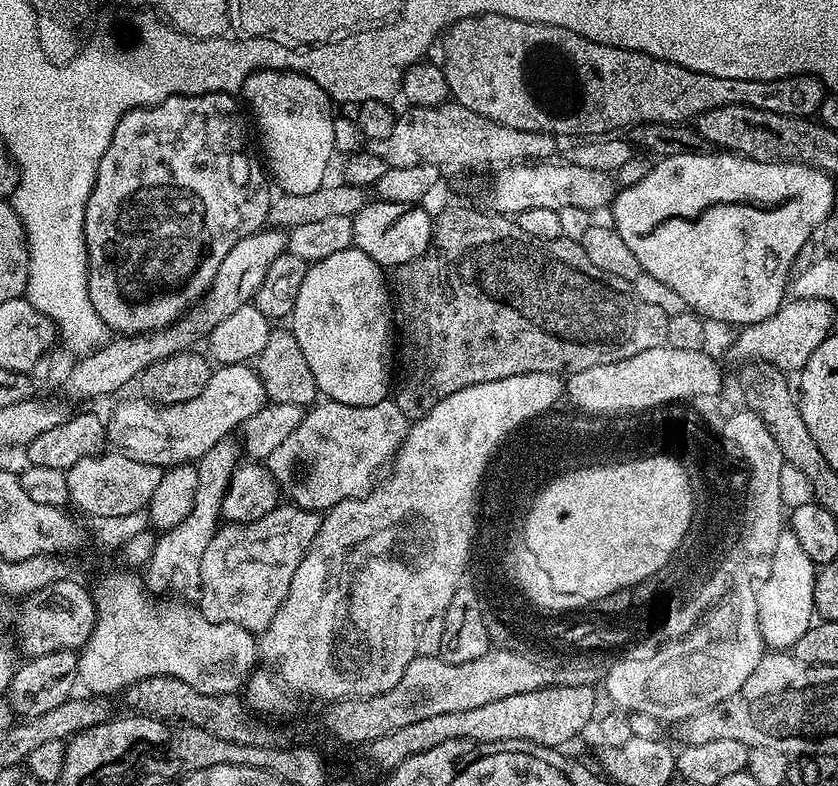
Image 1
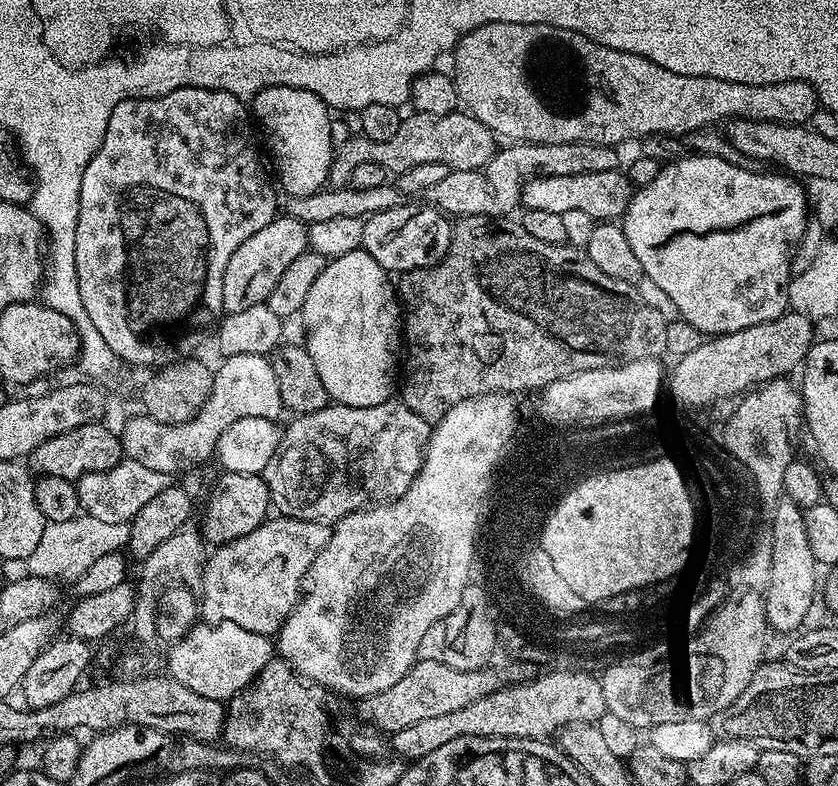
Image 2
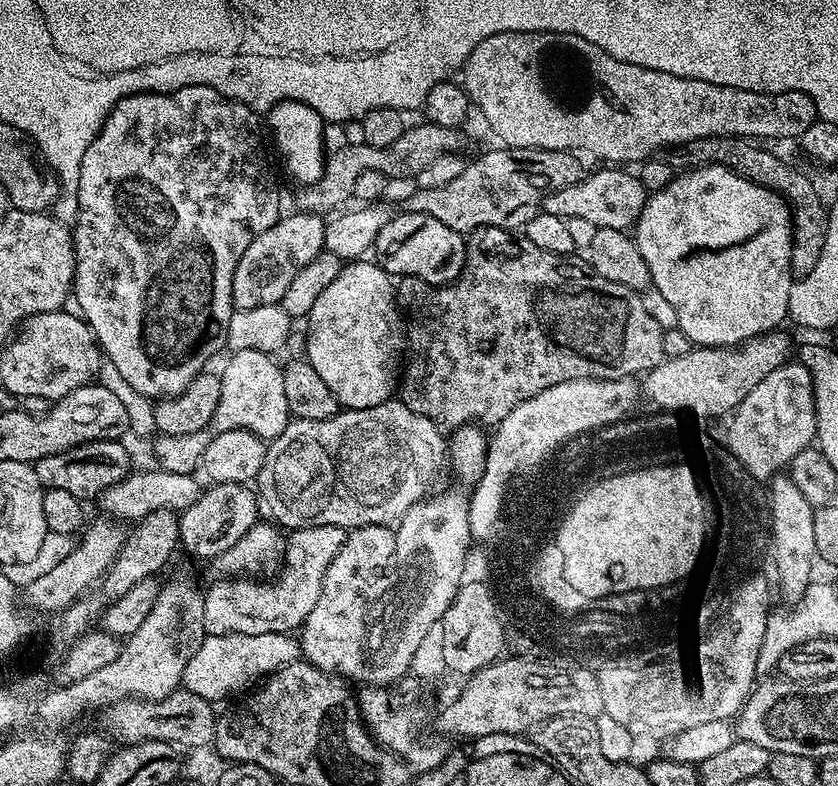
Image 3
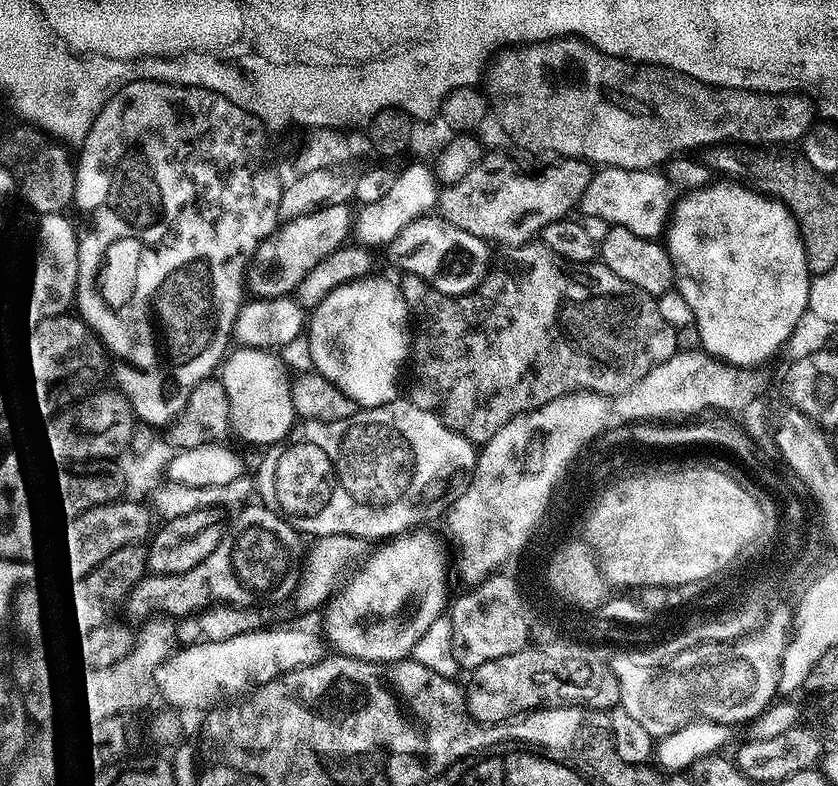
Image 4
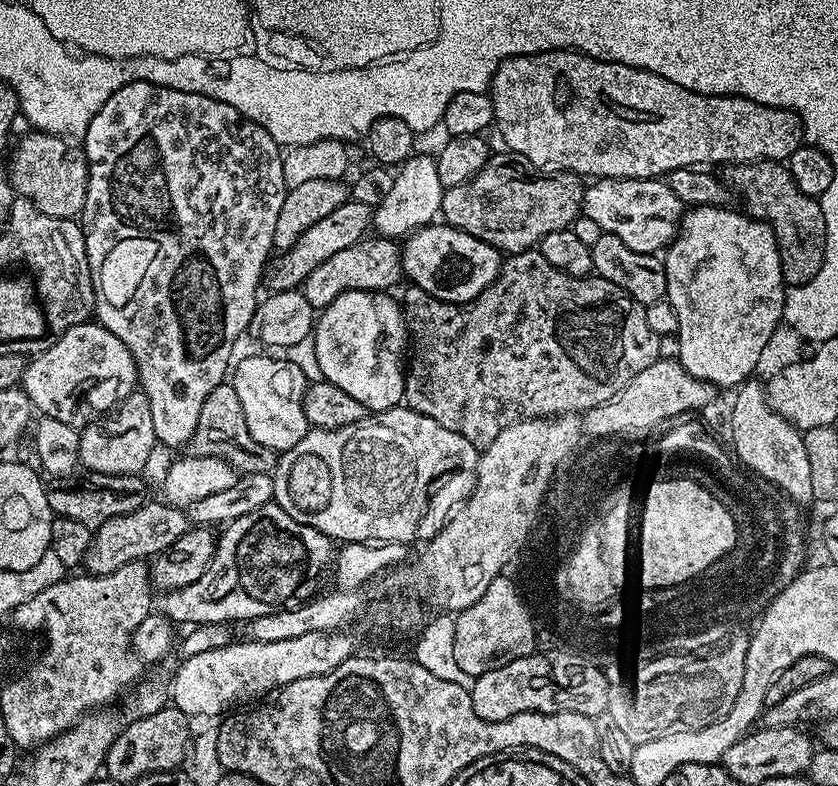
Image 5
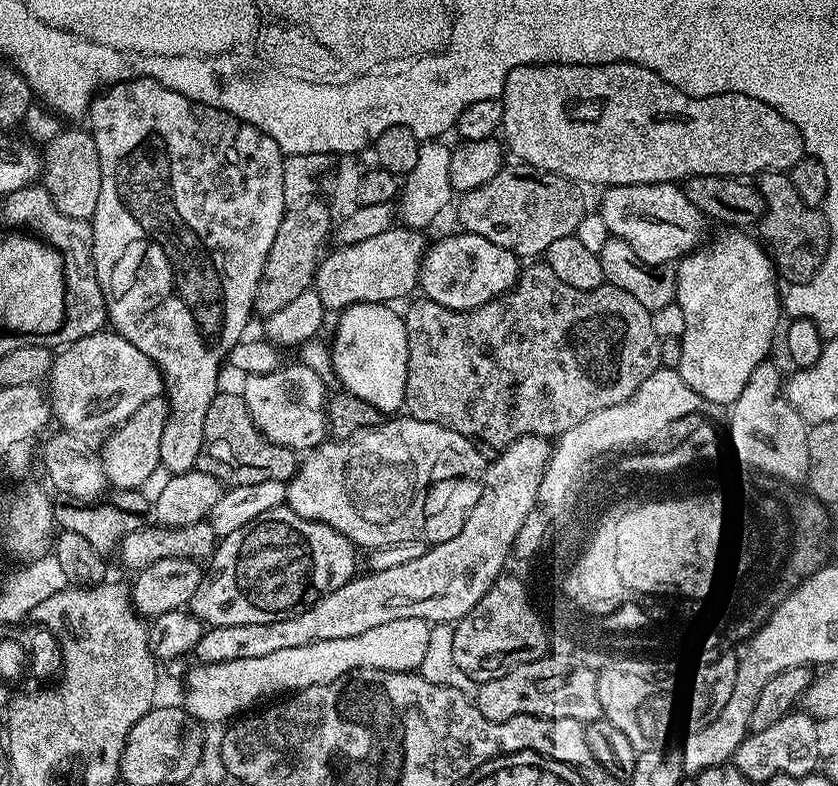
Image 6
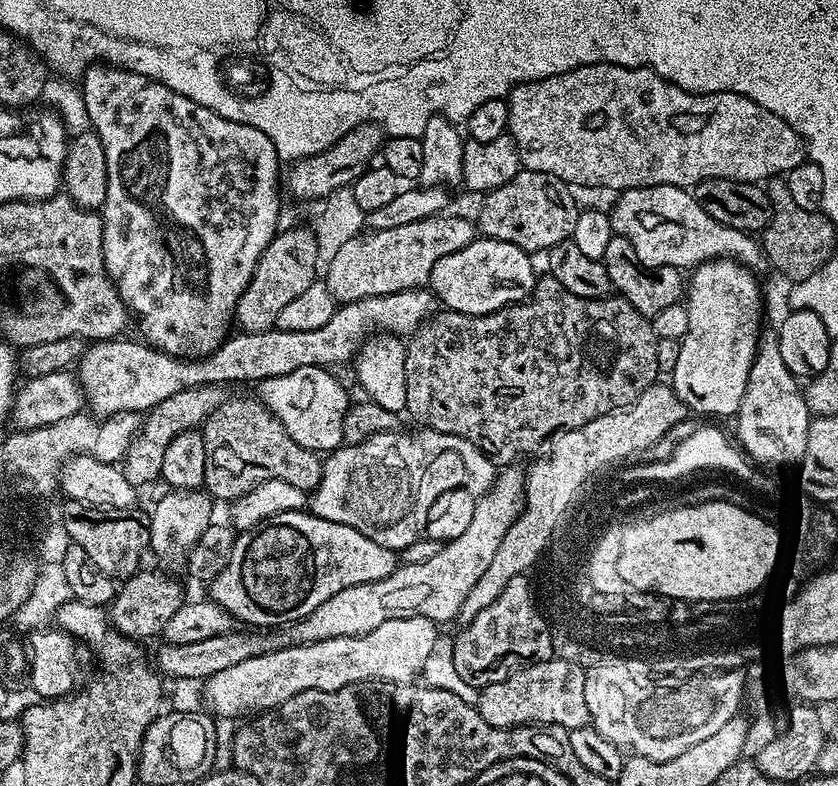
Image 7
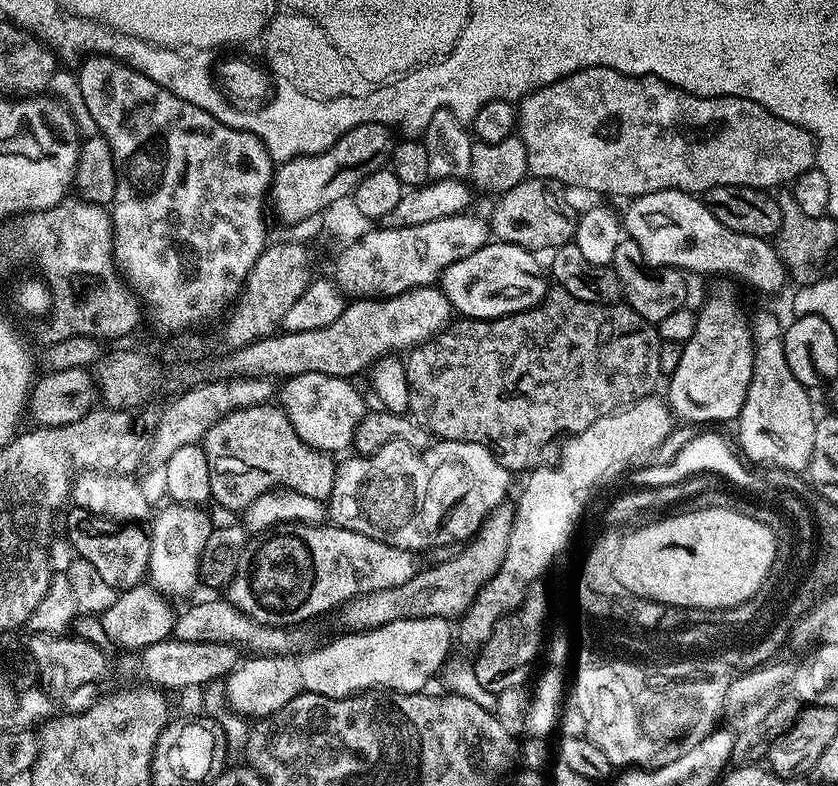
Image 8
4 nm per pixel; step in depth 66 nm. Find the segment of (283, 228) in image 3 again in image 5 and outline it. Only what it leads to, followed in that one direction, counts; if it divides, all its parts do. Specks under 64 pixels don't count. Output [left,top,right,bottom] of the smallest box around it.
[263,199,374,293]

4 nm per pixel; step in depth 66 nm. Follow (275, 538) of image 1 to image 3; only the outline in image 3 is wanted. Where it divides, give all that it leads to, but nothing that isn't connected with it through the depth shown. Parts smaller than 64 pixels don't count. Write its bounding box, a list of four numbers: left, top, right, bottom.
[202,526,346,636]

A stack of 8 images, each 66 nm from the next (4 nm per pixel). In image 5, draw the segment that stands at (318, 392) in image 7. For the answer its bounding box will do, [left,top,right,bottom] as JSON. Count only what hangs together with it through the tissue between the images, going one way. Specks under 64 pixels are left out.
[230,355,310,448]

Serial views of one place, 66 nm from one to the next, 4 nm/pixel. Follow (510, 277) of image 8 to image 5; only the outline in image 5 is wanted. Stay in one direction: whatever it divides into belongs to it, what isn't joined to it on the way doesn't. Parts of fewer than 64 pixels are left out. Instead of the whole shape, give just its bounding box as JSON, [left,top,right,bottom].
[400,222,502,304]

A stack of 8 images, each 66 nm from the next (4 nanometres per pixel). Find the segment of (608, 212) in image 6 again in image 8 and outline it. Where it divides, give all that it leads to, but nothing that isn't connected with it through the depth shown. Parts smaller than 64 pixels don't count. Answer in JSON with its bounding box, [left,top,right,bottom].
[622,188,786,292]

